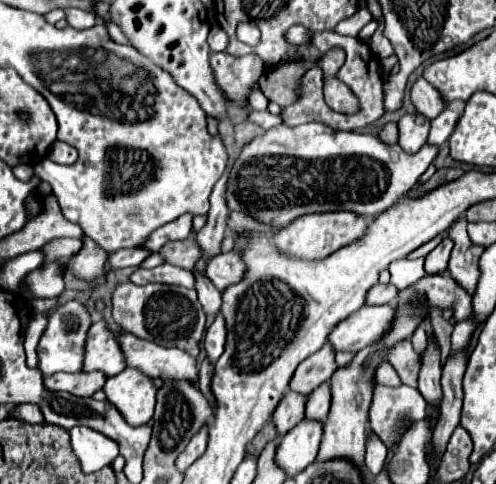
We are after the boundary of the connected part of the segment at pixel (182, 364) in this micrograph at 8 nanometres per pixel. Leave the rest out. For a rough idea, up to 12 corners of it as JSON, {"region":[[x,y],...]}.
{"region":[[124,333],[128,367],[148,377],[198,381],[196,357]]}

